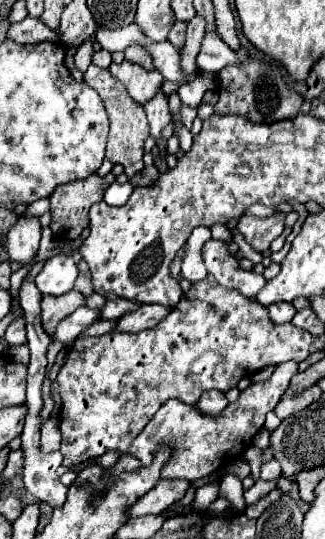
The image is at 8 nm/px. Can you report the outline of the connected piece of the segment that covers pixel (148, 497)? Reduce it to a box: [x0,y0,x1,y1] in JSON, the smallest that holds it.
[127,480,189,516]

